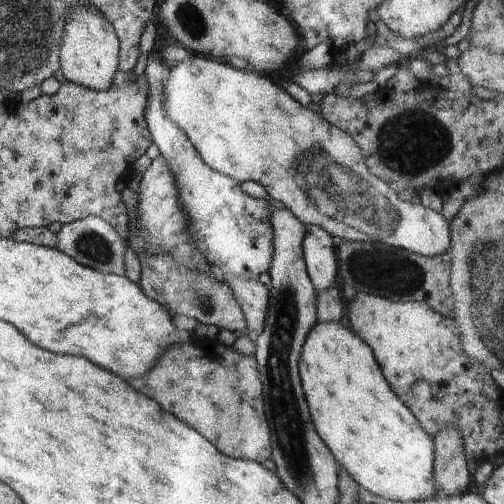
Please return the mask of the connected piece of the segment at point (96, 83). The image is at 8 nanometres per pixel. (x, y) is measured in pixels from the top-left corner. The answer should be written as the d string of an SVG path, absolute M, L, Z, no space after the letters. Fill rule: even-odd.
M80 4L74 8L64 26L64 38L59 52L62 74L67 81L84 88L108 90L118 70L119 50L118 35L108 17L92 5Z

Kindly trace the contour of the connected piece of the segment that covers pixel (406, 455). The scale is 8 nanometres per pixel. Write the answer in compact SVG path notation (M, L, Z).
M317 322L302 346L298 370L318 436L360 487L391 501L416 502L437 496L433 438L392 392L370 346L341 322Z

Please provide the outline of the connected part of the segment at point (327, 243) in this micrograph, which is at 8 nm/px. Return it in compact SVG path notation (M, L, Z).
M316 225L304 226L304 260L315 290L320 293L331 288L336 280L338 266L333 237Z

